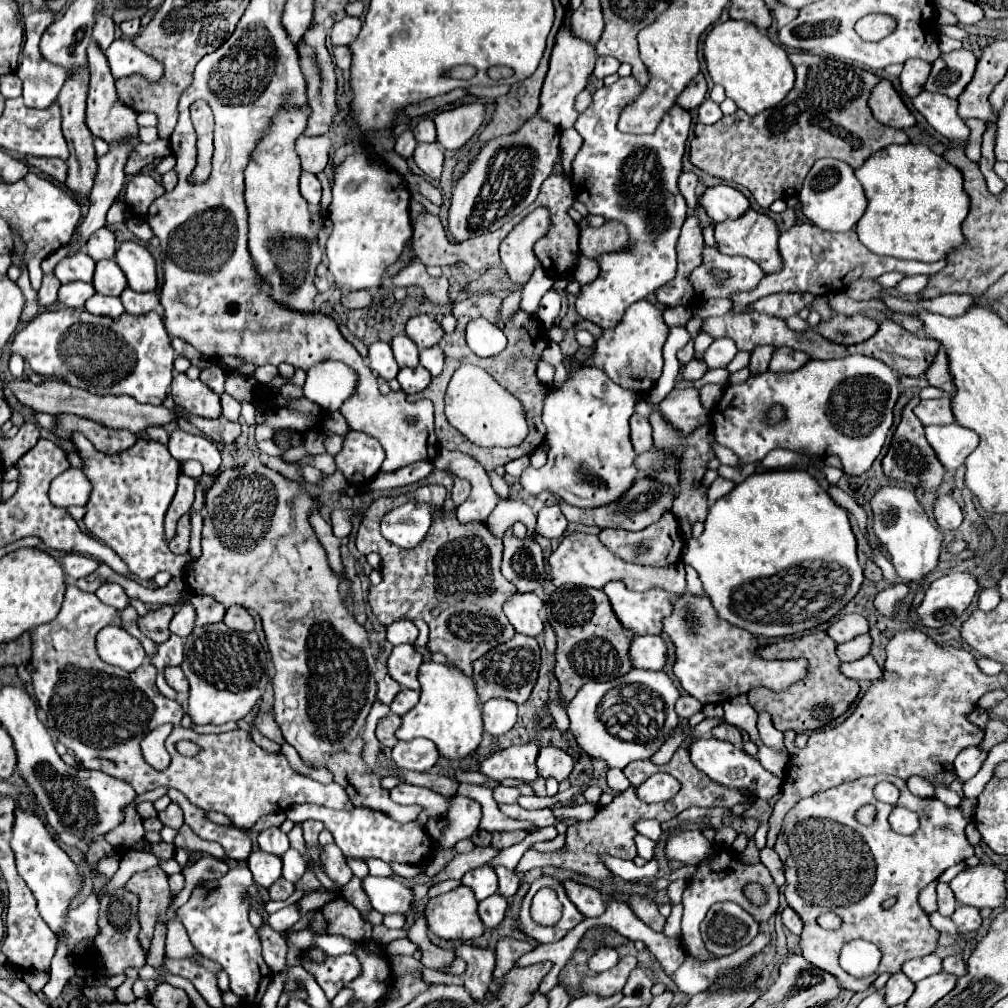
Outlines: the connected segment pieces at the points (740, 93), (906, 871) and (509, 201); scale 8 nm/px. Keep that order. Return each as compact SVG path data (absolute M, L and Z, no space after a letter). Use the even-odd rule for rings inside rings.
M727 20L715 24L705 38L705 60L709 76L715 84L721 84L737 108L749 116L757 116L763 110L777 106L793 88L795 70L787 58L783 46L773 44L755 24L747 20Z
M863 776L799 800L783 820L775 852L785 866L787 904L805 922L801 934L803 956L813 966L833 974L843 988L859 992L869 988L879 974L899 972L903 962L931 954L935 950L937 930L929 924L917 896L949 866L955 866L973 854L973 846L965 836L965 826L967 820L959 808L949 808L937 798L913 796L905 780L895 776ZM881 780L889 780L899 788L901 794L895 806L909 808L919 816L921 826L913 836L891 830L887 818L895 806L879 802L873 796L873 788ZM863 804L871 804L877 810L875 820L869 826L859 824L855 818L855 812ZM943 826L949 826L949 830L943 830ZM885 898L895 898L895 906L883 910L881 902ZM823 912L839 914L843 922L839 930L825 930L817 924L817 916ZM855 938L873 942L883 954L877 972L867 978L855 978L839 966L843 944Z
M539 114L525 122L515 134L487 142L471 162L465 176L457 182L449 208L449 232L455 242L493 232L521 214L539 194L539 186L553 172L559 156L561 132Z

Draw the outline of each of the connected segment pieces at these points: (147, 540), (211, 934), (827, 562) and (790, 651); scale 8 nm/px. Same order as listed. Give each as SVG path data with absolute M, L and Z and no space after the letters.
M79 431L73 432L71 442L85 462L85 476L93 484L91 498L85 504L87 514L83 518L89 532L113 548L139 580L151 580L161 570L171 576L183 576L191 556L175 556L167 548L163 528L163 518L175 496L181 472L181 464L171 458L167 446L139 438L127 452L109 456L97 452Z
M247 865L231 868L225 874L225 880L210 882L215 883L213 888L207 888L209 884L199 882L193 888L193 896L189 898L189 902L177 910L177 916L185 926L193 946L203 956L223 966L231 980L231 992L241 996L247 1004L259 1004L273 974L261 956L257 930L253 930L249 922L249 902L243 900L243 894L251 882L253 876Z
M771 470L751 474L709 508L703 534L697 540L687 540L683 548L683 562L697 570L723 620L753 636L777 638L813 630L833 620L857 596L865 576L855 548L847 510L837 506L811 474L805 470Z
M809 632L801 638L779 640L775 644L759 646L757 656L761 656L763 660L807 658L809 660L809 676L785 692L771 692L771 690L763 690L763 688L751 690L747 694L749 704L757 712L769 712L773 726L781 732L793 730L799 734L799 732L813 732L813 730L825 728L827 724L837 720L841 714L845 714L859 694L859 684L841 674L841 670L839 670L841 660L837 658L835 648L837 648L837 644L829 638L827 632Z

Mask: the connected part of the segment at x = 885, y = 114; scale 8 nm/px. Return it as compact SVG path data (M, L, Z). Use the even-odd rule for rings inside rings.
M881 80L879 86L875 86L871 98L869 98L869 108L873 116L893 128L909 128L915 124L915 116L909 112L909 108L903 104L901 96L893 88L889 80Z

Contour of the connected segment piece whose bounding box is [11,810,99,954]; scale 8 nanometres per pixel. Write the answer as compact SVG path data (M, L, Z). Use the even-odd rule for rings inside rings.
M17 810L15 812L11 848L15 852L19 876L25 878L31 892L35 894L39 914L49 924L49 928L57 934L57 942L59 944L65 942L69 952L75 954L77 946L81 946L83 942L95 940L95 936L99 934L99 926L97 926L99 898L97 898L95 892L91 892L89 898L83 904L79 904L77 908L69 908L71 900L83 890L85 878L81 876L79 866L55 842L55 838L51 836L47 824L43 822L43 818L35 816L35 814L27 814L23 810Z

